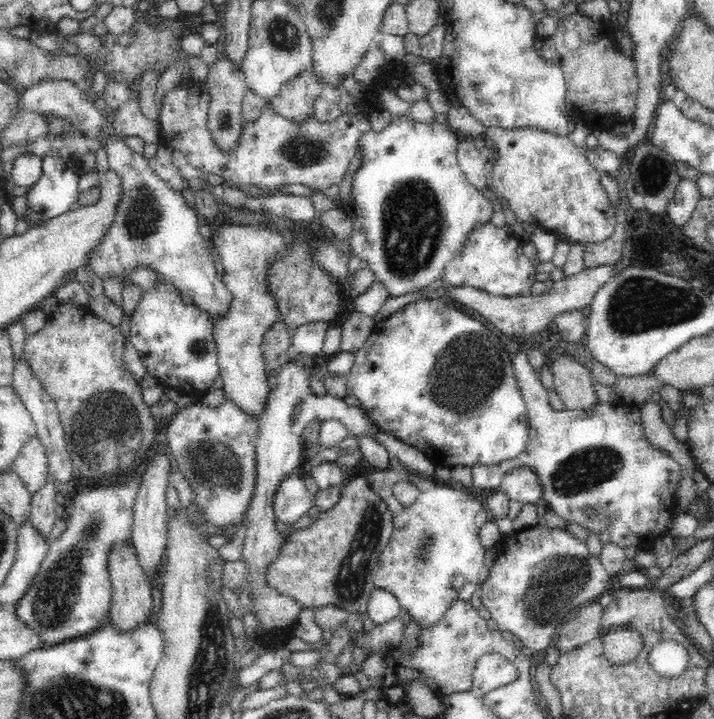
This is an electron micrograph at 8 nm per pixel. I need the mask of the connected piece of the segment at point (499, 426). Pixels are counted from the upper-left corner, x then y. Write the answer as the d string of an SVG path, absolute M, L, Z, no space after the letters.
M423 298L410 302L398 312L394 312L386 320L374 325L368 340L355 352L353 367L346 376L347 389L353 403L357 404L382 432L388 432L394 438L406 444L414 445L437 466L451 468L454 466L494 465L519 456L524 450L529 432L526 403L518 388L517 378L512 368L510 354L504 350L504 346L500 344L500 340L496 338L496 335L490 330L486 330L478 320L474 320L468 314L448 306L446 302L442 302L442 299Z

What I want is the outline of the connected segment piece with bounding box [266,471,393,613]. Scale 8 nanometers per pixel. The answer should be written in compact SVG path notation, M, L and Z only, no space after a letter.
M364 472L350 473L343 486L341 499L327 511L321 511L317 520L292 532L279 555L267 566L267 583L278 588L286 596L294 596L304 608L337 606L348 612L367 612L367 604L375 589L373 576L378 566L380 553L389 543L393 533L393 512L382 497L371 488L370 479Z

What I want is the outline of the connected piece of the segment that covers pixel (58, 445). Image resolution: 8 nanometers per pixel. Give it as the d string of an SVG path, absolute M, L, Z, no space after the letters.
M24 357L15 360L13 370L13 381L11 384L16 393L36 423L37 437L42 441L43 446L46 448L46 455L48 455L48 470L50 476L60 482L68 482L72 480L76 474L73 462L69 453L67 452L67 444L65 441L64 427L61 425L59 412L52 397L44 390L42 383L32 374L32 369L28 367L28 361Z

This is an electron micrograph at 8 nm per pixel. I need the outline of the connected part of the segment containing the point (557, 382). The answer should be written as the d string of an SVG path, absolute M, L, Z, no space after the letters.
M568 353L551 356L548 360L554 388L566 410L592 408L599 403L591 369Z

